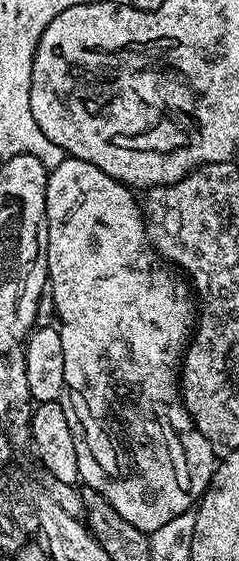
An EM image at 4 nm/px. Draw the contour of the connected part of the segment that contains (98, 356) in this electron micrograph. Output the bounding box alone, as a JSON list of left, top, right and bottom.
[47,156,217,536]

